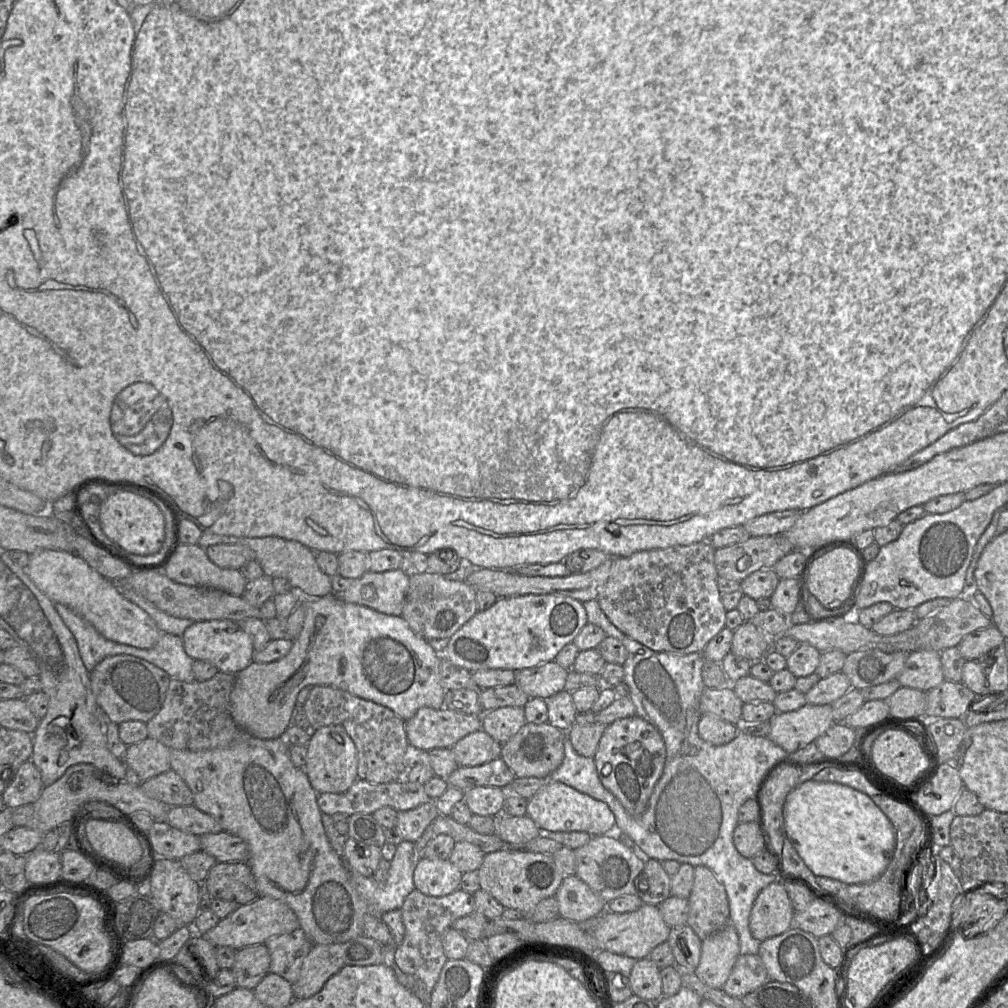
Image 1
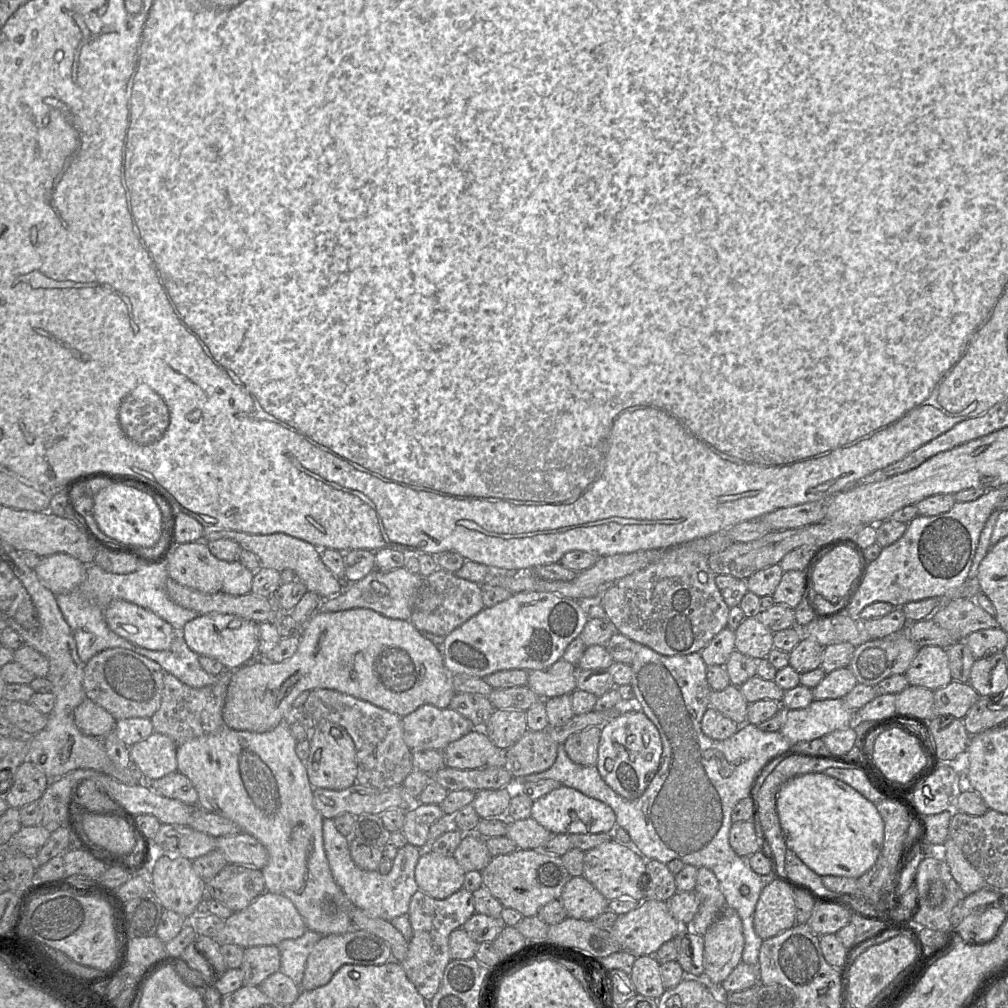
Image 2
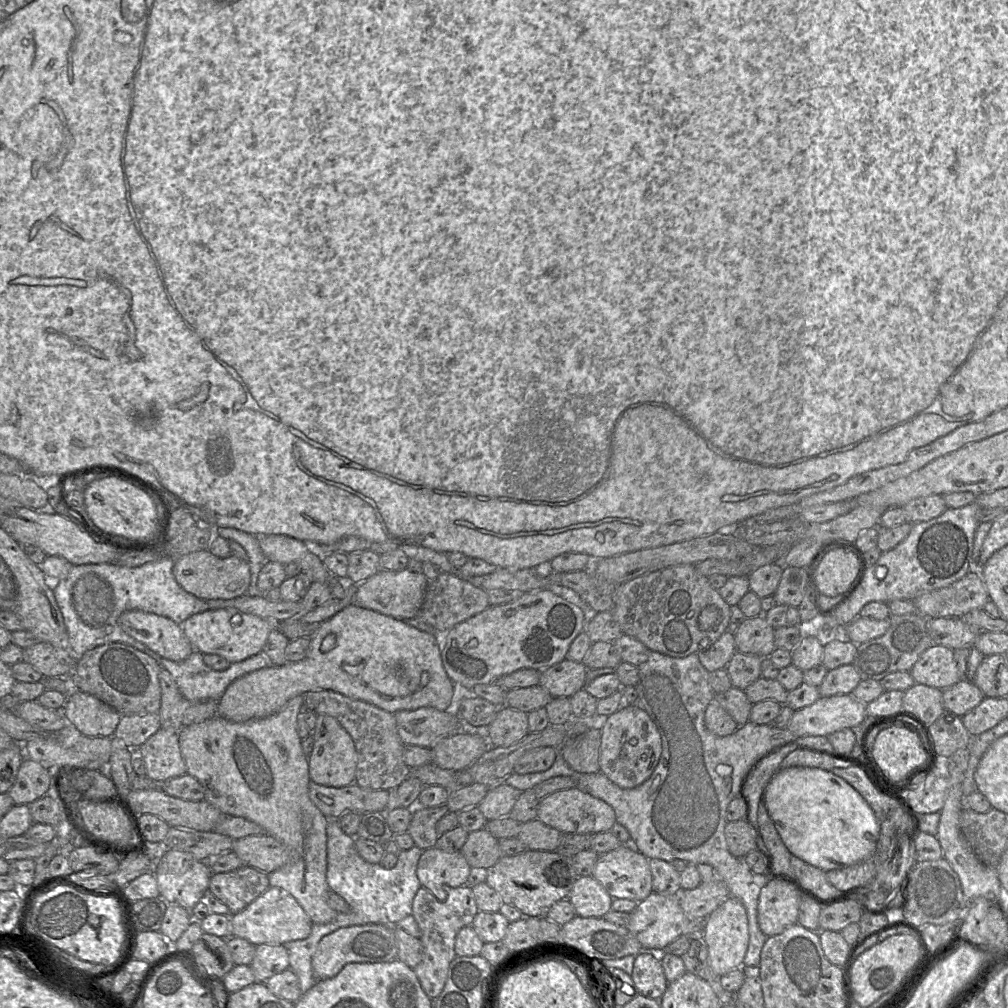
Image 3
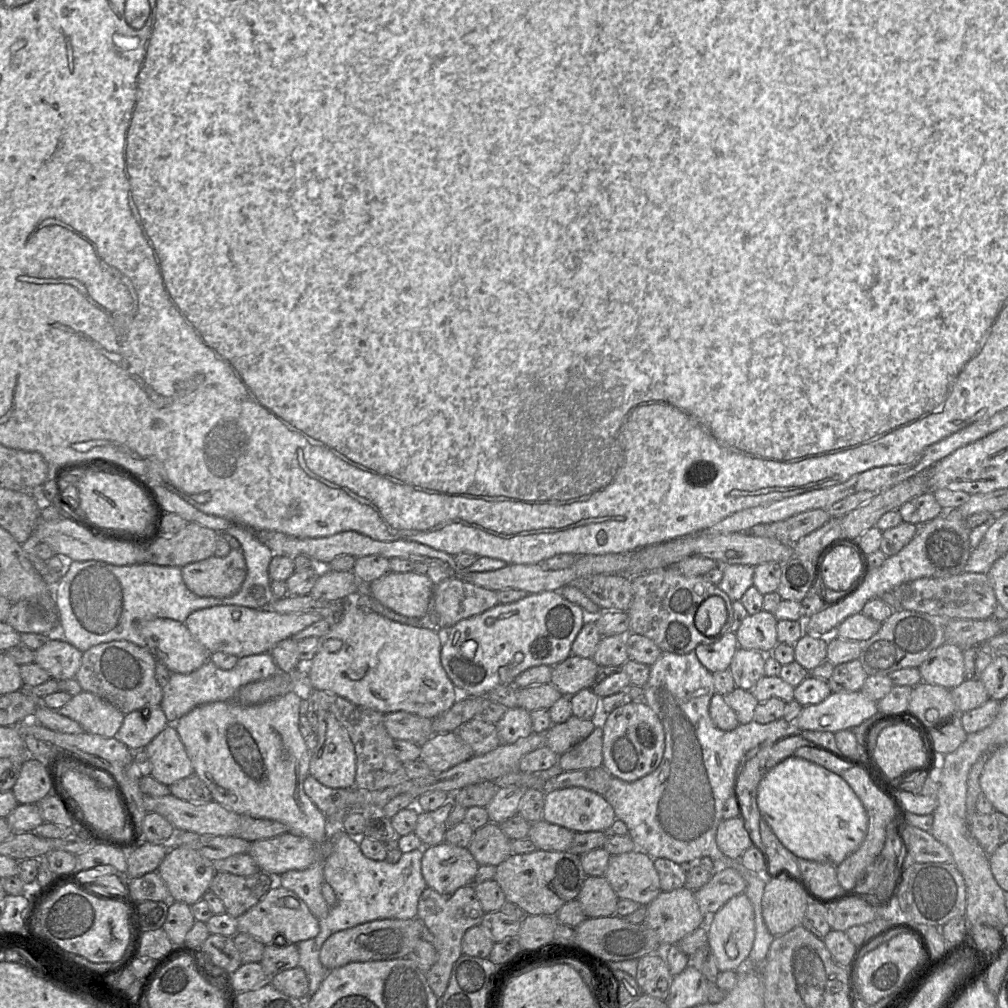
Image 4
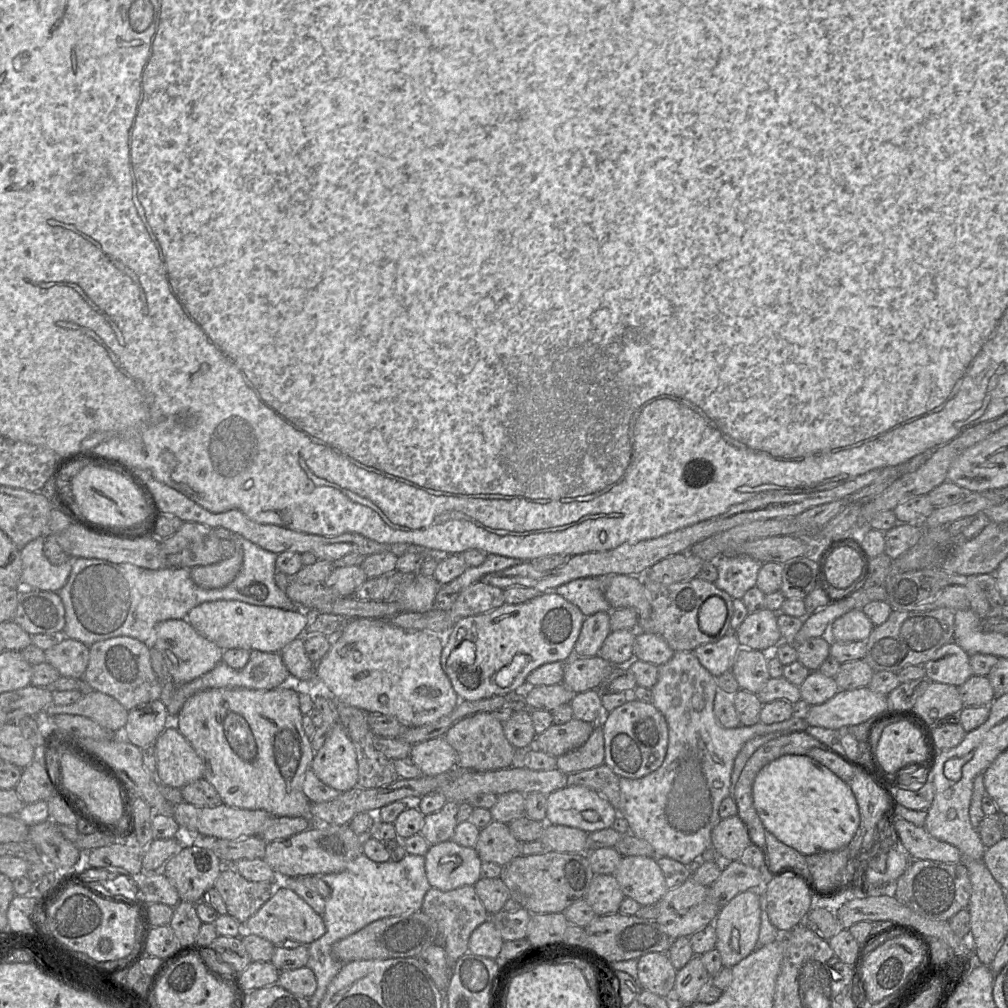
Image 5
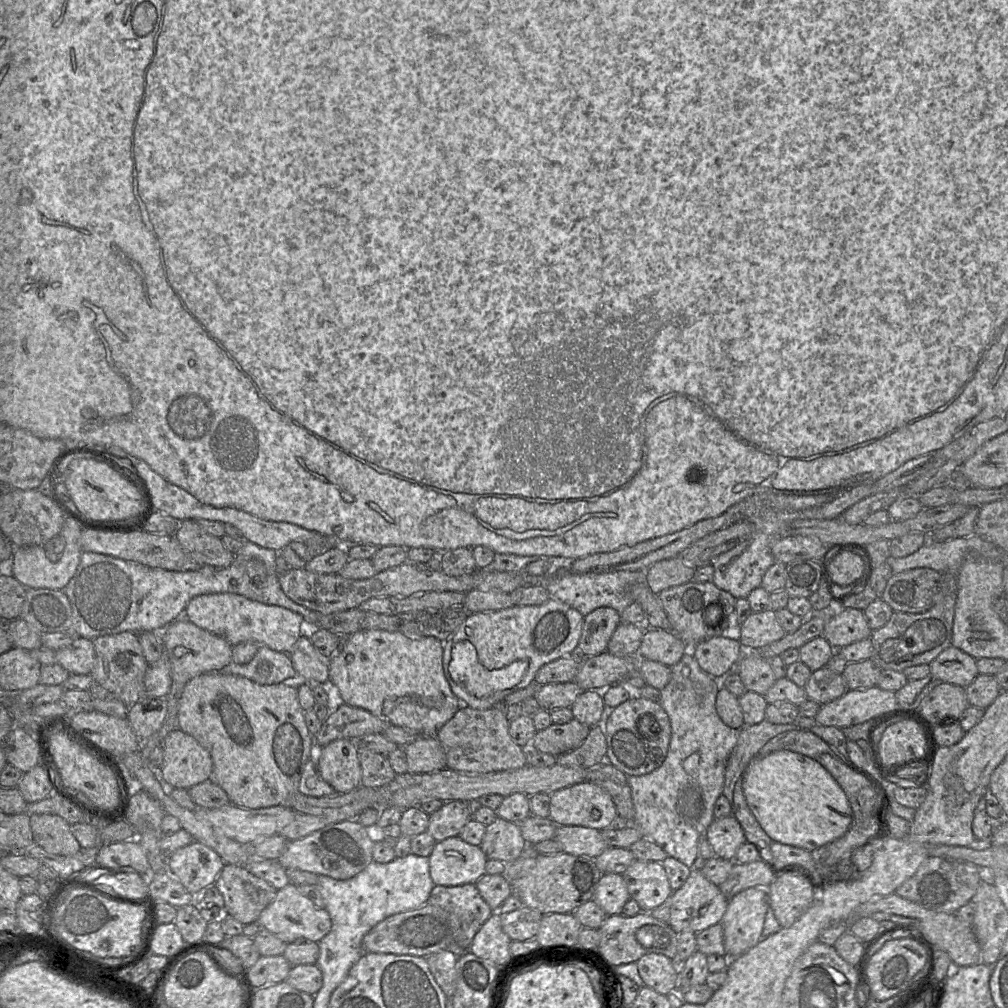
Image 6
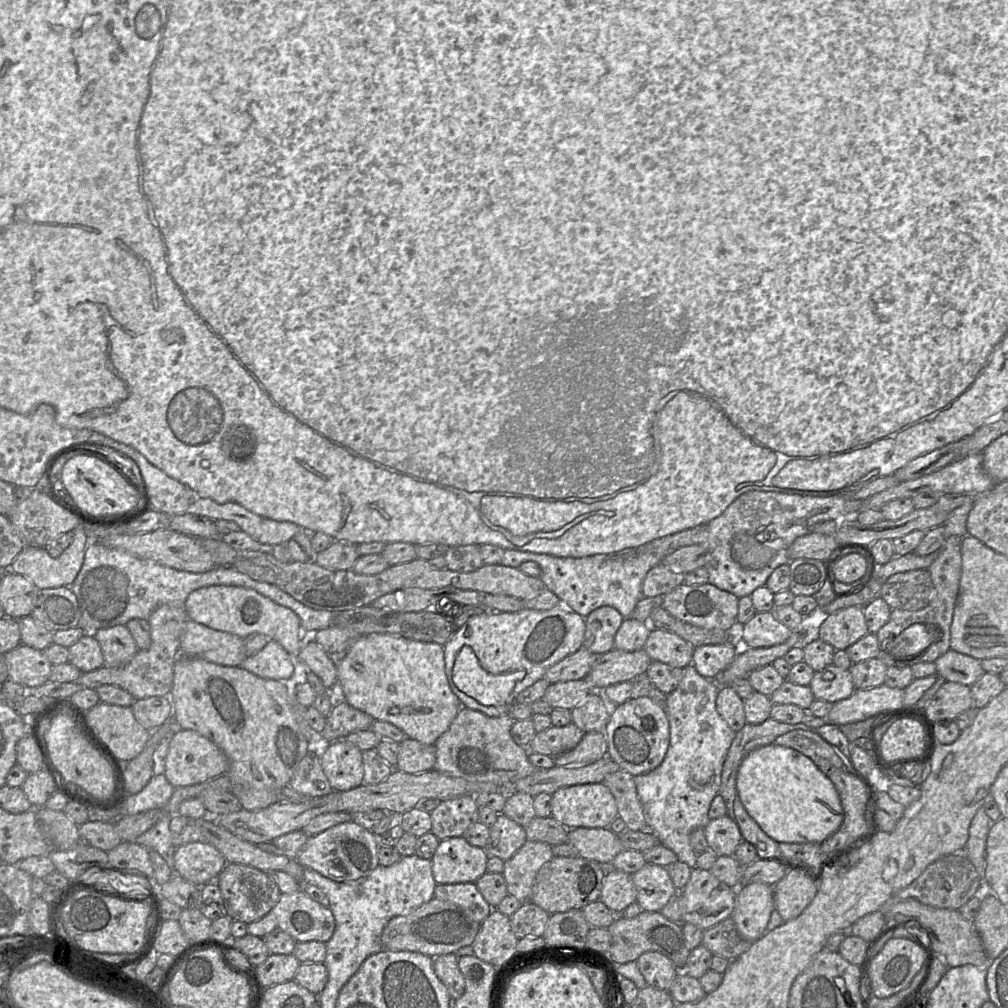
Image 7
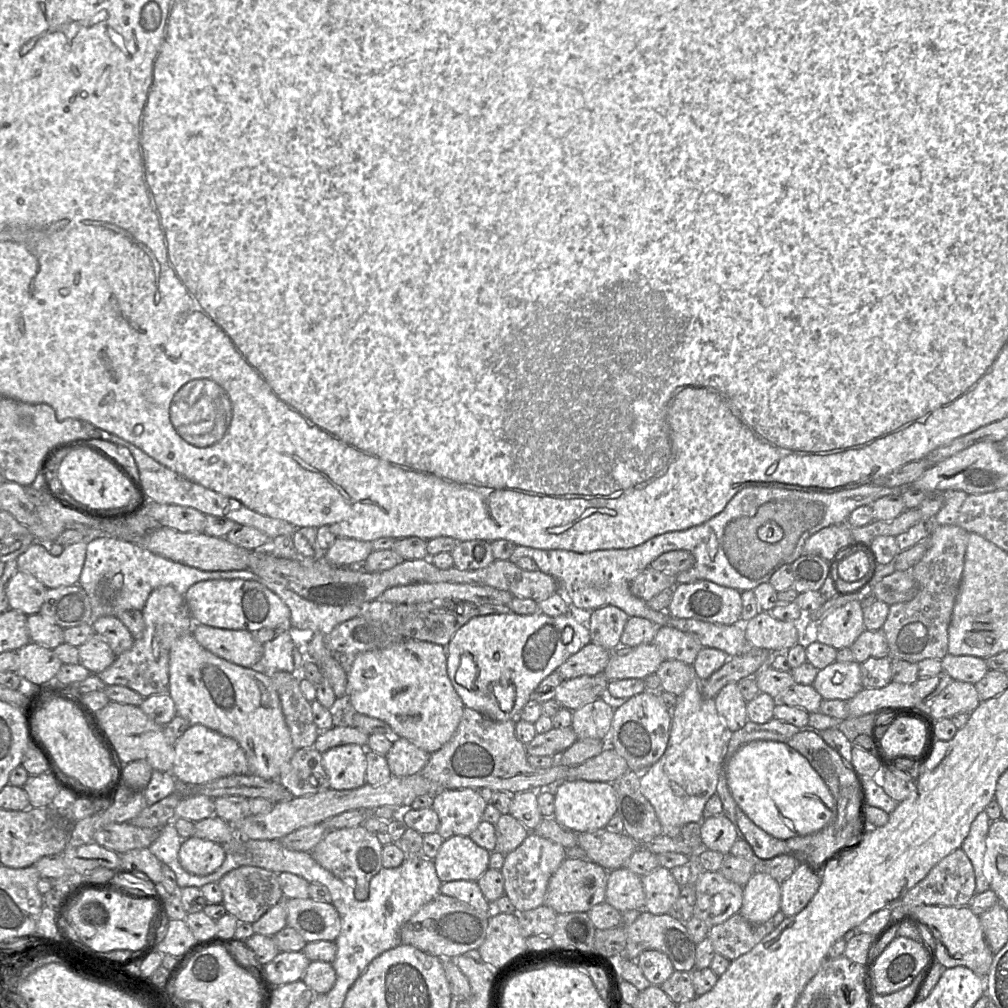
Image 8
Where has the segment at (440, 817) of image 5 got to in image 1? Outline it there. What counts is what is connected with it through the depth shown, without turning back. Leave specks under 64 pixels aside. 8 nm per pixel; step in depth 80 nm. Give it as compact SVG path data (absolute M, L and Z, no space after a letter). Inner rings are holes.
M427 801L415 809L399 811L395 828L403 840L414 843L439 815L434 801Z

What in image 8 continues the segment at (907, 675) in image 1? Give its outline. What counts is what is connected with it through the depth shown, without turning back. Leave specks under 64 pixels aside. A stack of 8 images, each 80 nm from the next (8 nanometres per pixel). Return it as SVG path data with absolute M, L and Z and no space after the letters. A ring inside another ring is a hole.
M946 654L941 659L942 669L955 681L976 684L989 671L986 659L975 656Z

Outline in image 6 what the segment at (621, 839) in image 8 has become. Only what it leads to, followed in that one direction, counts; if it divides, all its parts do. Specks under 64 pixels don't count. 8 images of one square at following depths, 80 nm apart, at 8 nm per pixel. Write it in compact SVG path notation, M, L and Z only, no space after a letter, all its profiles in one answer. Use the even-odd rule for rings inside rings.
M557 826L553 839L560 844L564 853L574 856L595 858L608 848L607 843L602 837L601 831L582 826Z

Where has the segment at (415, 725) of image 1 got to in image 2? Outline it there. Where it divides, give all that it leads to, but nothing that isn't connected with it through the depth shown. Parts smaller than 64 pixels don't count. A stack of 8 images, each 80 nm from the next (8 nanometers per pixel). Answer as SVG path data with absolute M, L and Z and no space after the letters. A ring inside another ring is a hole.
M430 704L422 705L412 713L401 717L401 723L404 742L411 751L443 751L447 745L460 739L474 729L472 722L458 712L449 707L437 708Z

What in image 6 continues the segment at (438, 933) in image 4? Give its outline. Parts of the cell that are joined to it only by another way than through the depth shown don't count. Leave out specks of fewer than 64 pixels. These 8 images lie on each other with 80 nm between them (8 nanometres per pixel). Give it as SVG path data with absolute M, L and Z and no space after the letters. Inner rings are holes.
M475 884L435 885L428 904L442 908L450 915L453 941L466 950L477 931L494 912L483 900Z

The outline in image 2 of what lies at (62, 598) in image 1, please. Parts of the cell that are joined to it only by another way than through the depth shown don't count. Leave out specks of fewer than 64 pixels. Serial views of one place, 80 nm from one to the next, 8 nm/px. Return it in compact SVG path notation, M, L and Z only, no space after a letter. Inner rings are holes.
M65 553L41 557L34 571L55 595L68 593L85 578L86 565ZM113 600L105 611L105 620L117 635L149 650L169 649L179 634L152 611L125 600Z

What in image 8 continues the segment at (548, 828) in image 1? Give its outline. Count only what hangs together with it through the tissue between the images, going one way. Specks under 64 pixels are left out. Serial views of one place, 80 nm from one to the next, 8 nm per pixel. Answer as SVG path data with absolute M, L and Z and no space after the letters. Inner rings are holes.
M573 780L560 782L551 789L555 796L555 820L577 834L607 827L616 814L616 792L612 783Z

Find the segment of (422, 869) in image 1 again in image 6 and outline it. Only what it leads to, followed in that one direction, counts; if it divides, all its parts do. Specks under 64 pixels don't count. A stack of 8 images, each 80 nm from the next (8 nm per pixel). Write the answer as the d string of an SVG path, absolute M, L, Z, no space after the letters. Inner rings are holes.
M459 836L437 842L428 858L430 876L437 886L475 884L486 874L485 853Z

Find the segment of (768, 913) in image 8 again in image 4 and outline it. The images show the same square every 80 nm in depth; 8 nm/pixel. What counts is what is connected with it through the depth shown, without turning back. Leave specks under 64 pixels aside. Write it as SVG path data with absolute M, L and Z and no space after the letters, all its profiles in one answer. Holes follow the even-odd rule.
M745 893L732 897L714 915L707 919L707 943L710 946L720 972L739 970L748 959L755 939L754 908Z

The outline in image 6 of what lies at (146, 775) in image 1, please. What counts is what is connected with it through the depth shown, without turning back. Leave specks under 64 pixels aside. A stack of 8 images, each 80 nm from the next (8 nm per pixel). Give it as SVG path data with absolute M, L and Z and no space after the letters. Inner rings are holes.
M176 728L166 735L162 746L162 777L169 788L189 789L212 779L212 758L191 735Z

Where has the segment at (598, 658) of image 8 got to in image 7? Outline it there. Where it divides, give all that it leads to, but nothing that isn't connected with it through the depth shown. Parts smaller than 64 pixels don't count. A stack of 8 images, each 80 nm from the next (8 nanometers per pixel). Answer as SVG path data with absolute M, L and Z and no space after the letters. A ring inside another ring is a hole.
M581 647L575 653L547 669L543 679L550 684L584 679L590 672L597 655Z

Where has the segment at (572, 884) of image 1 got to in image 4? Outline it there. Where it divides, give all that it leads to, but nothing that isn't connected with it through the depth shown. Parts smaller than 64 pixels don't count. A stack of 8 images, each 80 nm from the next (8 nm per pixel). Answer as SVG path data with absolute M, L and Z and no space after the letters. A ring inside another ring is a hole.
M604 876L587 877L576 899L587 918L616 914L620 900Z

